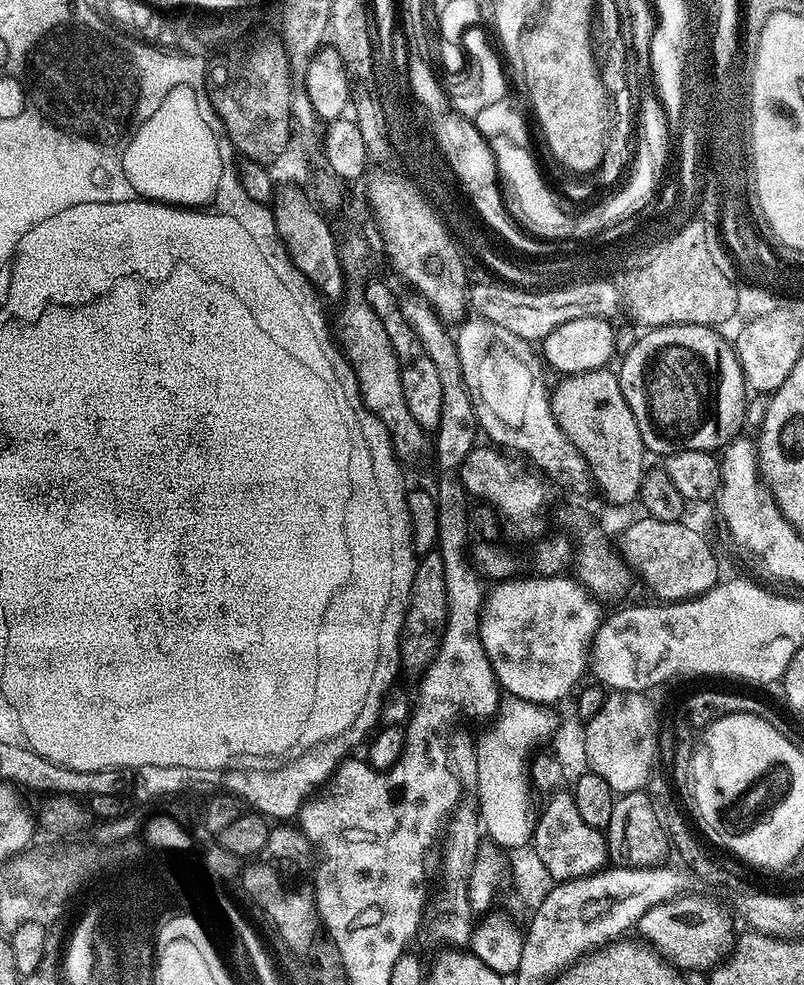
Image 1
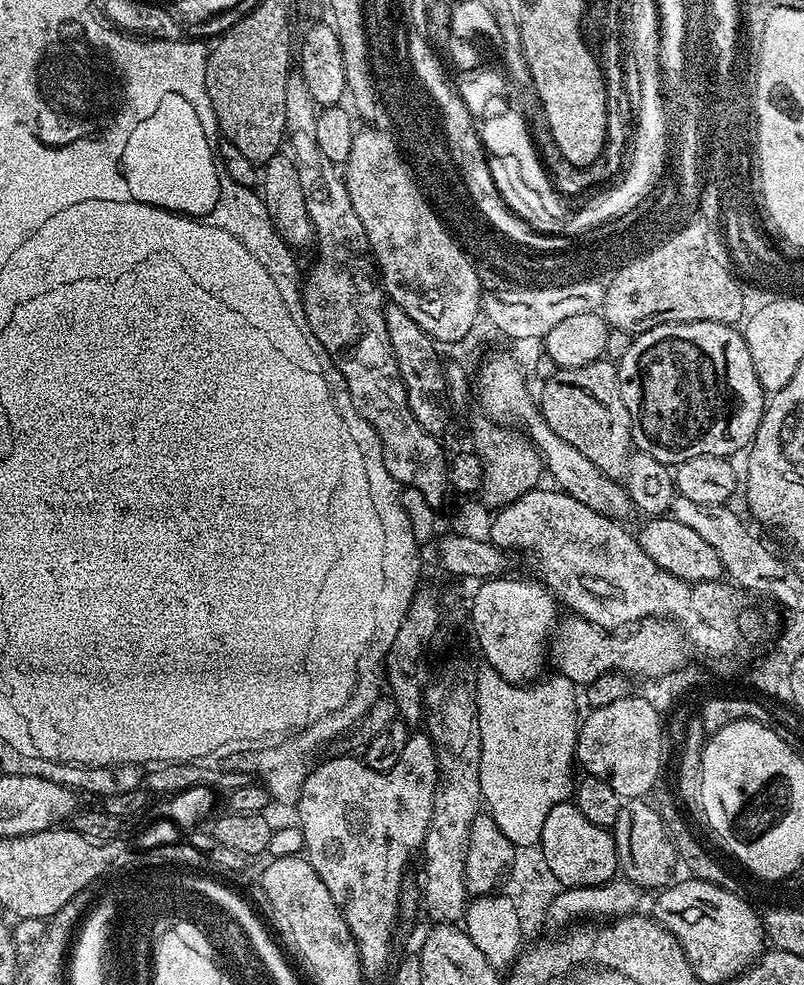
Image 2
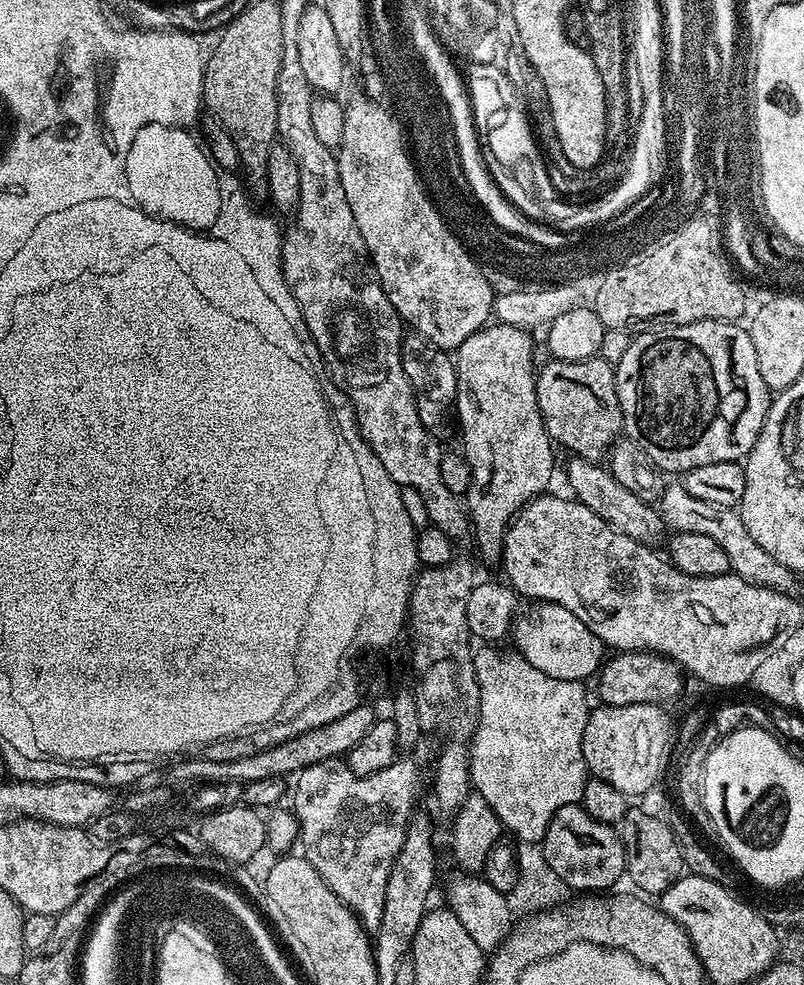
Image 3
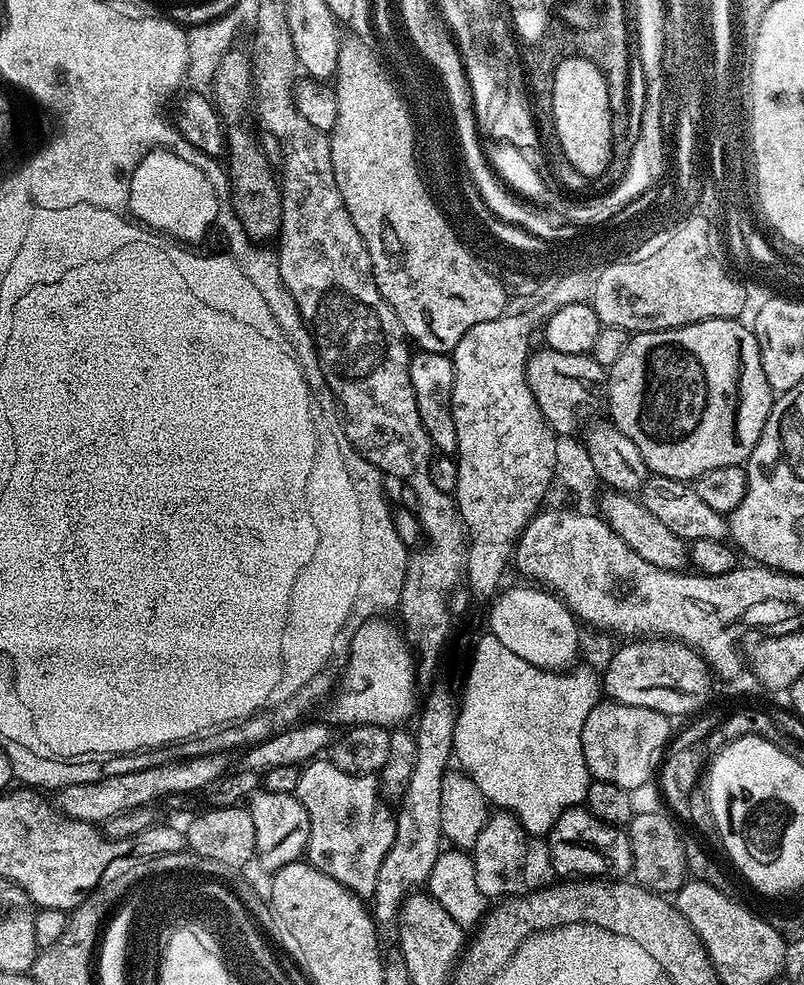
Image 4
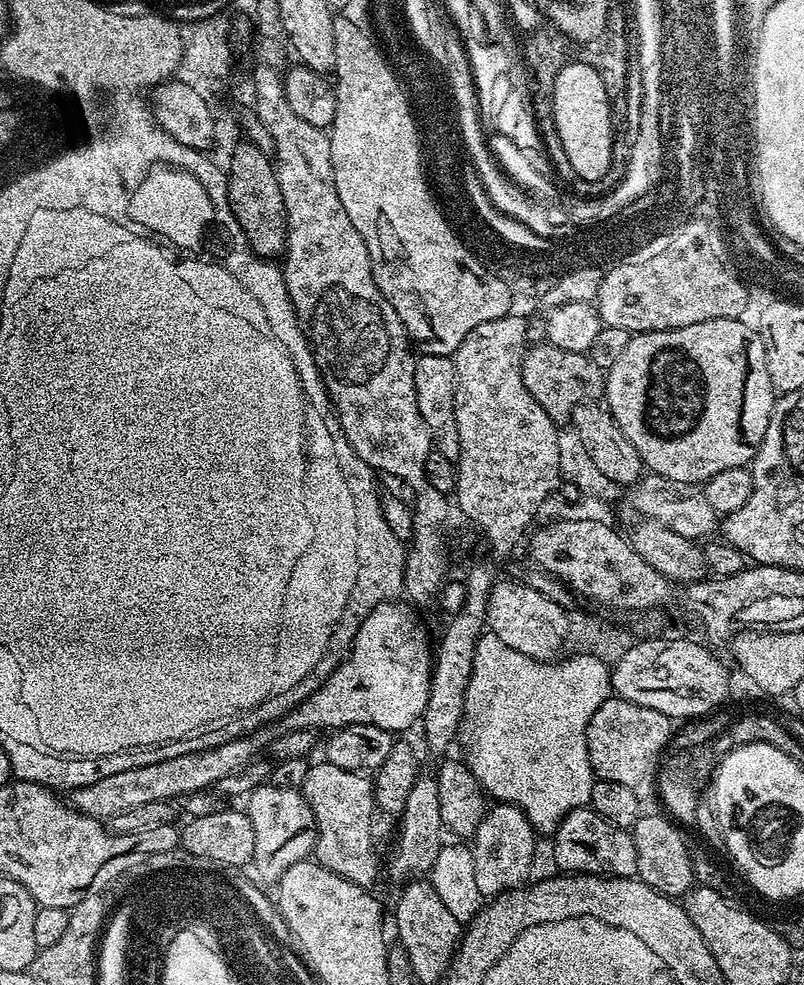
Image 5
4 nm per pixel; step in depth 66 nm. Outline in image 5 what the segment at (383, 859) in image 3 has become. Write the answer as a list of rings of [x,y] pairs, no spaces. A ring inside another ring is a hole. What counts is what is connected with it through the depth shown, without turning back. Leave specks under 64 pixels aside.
[[[327,762],[313,763],[306,774],[302,793],[316,819],[314,859],[326,870],[368,888],[376,880],[376,844],[372,841],[374,801],[367,775]]]

